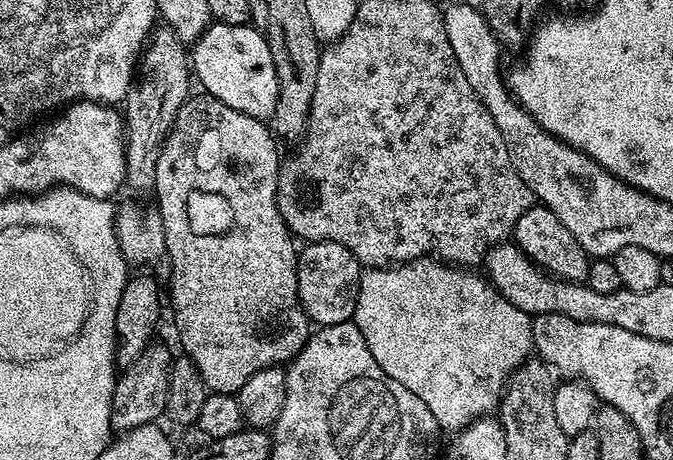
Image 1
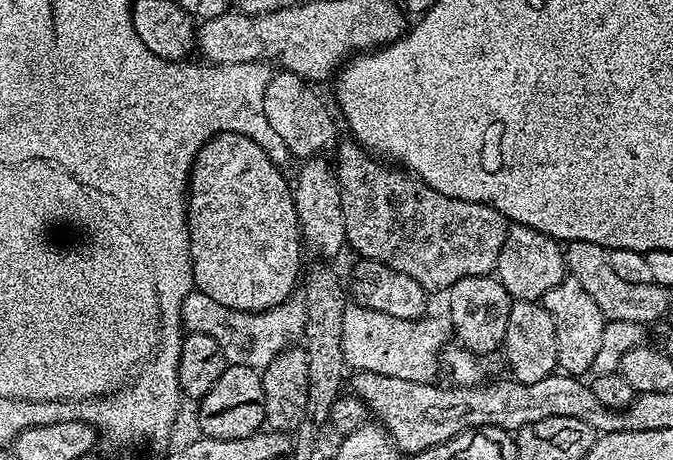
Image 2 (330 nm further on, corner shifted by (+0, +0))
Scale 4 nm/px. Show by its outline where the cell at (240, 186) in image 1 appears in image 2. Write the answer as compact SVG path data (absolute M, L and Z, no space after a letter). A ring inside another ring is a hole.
M219 132L217 136L206 141L200 153L196 155L196 160L192 163L192 175L188 177L188 240L192 243L190 246L192 282L199 292L214 298L214 302L222 302L222 306L230 306L239 312L265 312L279 304L284 304L295 293L292 292L295 288L297 291L298 281L302 276L302 269L300 270L300 252L302 253L300 219L292 197L293 185L290 183L289 177L287 180L280 172L283 172L281 165L270 162L270 158L262 150L262 146L258 146L258 142L233 132Z

